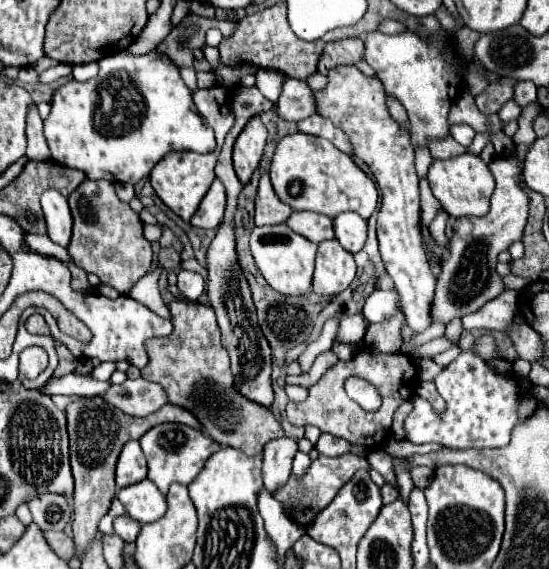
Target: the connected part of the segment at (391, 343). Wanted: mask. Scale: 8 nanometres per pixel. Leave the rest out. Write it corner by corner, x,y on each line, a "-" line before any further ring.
399,309
393,317
381,323
371,323
365,333
365,343
373,343
369,347
375,347
379,351
395,351
395,343
403,343
401,329
405,325
403,311

